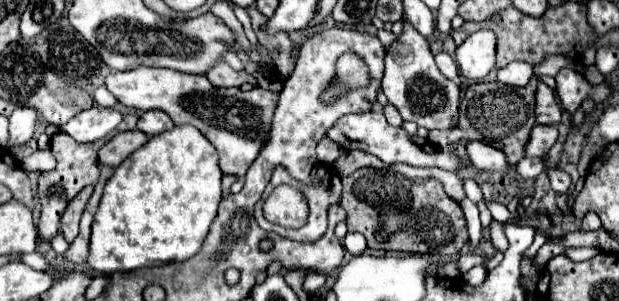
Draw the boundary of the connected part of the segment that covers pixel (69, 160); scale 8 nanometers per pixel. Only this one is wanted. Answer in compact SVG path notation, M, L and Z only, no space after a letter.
M57 132L51 136L51 154L57 160L55 170L43 172L39 176L39 184L37 184L37 196L41 202L41 216L39 216L39 224L37 224L37 232L39 232L39 242L51 242L57 232L59 232L59 222L61 222L61 214L65 212L67 204L89 184L95 184L99 178L99 160L97 160L97 152L99 148L109 140L101 138L97 142L89 142L89 144L79 144L75 142L69 134L65 132Z

